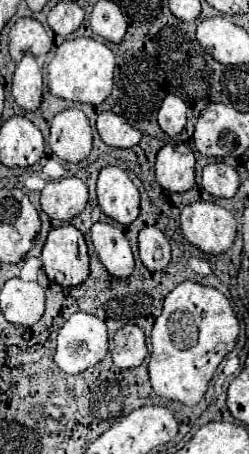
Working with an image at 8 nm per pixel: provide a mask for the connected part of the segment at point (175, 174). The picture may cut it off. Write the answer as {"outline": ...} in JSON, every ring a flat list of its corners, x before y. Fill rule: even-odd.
{"outline":[[166,144,156,156,156,180,168,192,188,192,194,186,194,164,186,144]]}

